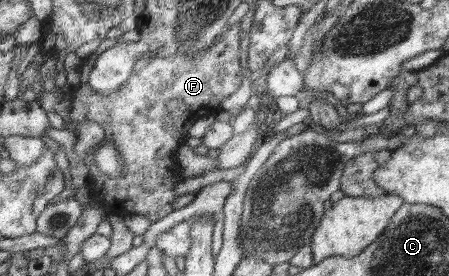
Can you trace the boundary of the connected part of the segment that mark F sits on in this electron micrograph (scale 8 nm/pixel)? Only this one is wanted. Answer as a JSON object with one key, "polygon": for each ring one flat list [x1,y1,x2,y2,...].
{"polygon":[[239,23,232,24,225,33,221,33,221,41,217,45,211,45,207,49,201,49,197,53,176,52,169,57,143,56,135,63,131,76,124,83,124,87,110,94,100,94,88,84,88,77,93,65,93,54,82,59,79,66,80,82,76,89,69,93,71,112,69,119,65,119,65,127,74,129,77,123,83,121,95,121,105,129,105,140,113,141,121,152,126,169,121,178,109,178,101,171,91,171,91,179,86,186,86,193,98,197,103,202,106,213,110,216,124,218,129,214,145,216,151,222,172,213,172,202,175,199,173,189,181,182,182,176,175,170,173,151,181,143,181,135,187,133,193,121,215,115,219,111,221,99,233,95,243,81,243,67,239,63]]}

